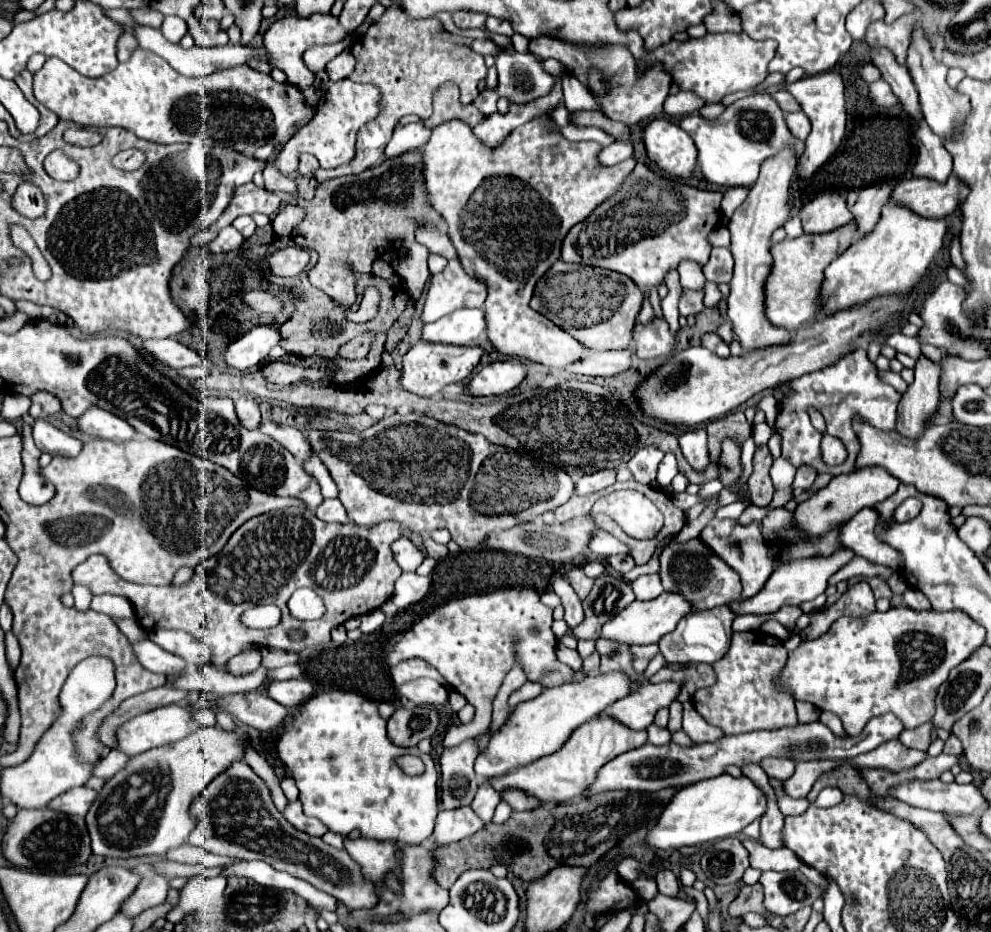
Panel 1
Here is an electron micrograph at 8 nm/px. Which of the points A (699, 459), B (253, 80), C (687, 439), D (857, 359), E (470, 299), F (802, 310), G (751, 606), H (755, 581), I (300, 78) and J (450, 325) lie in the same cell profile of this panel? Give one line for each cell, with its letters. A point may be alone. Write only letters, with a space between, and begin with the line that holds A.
A C
B
D
E
F
G
H
I
J

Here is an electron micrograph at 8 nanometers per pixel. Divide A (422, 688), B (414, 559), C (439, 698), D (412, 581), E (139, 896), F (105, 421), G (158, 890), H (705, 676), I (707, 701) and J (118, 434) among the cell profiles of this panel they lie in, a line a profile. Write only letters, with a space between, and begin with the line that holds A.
A C
B
D
E G
F J
H
I

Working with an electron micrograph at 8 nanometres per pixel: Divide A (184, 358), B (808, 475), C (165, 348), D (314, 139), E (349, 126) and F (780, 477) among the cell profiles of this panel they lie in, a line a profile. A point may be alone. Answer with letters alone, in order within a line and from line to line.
A C
B
D E
F

